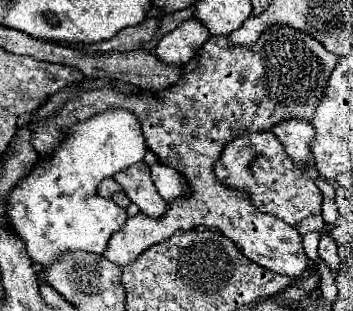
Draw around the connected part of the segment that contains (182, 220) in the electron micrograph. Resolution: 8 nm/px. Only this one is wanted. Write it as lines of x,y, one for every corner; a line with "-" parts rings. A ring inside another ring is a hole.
288,26
268,28
252,46
232,48
226,36
212,36
200,52
198,66
172,84
172,88
160,92
142,90
138,94
124,94
112,88
86,90
72,98
60,114
40,122
32,144
40,158
48,158
62,142
66,130
76,122
86,122
110,108
126,108
138,118
146,146
152,148
162,164
176,168
190,182
190,194
170,202
170,210
158,220
144,214
128,218
126,224
110,236
102,254
104,258
118,266
126,266
152,244
170,238
176,230
206,226
228,236
252,262
272,272
300,278
308,268
308,258
298,230
284,224
280,218
262,214
254,208
248,192
224,188
214,176
214,164
224,146
242,132
268,132
276,124
292,118
310,122
336,64
336,54
328,52
308,34

